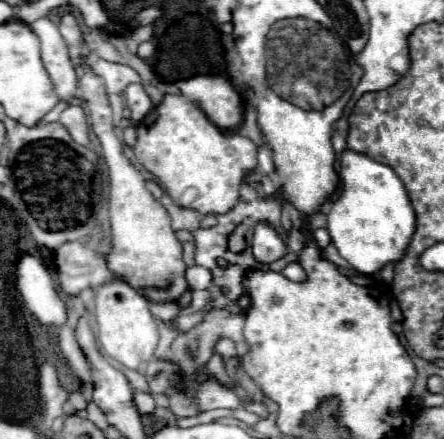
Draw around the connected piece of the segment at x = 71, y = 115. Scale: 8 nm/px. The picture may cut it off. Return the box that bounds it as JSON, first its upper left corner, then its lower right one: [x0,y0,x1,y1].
[59,106,89,146]

